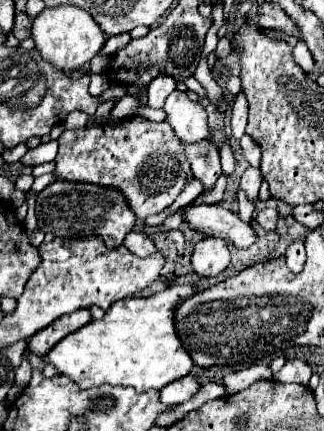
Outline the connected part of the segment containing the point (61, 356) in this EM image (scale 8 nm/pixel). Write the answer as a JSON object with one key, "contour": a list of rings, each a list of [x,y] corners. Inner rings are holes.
{"contour":[[[181,285],[181,287],[167,287],[161,293],[155,293],[151,297],[129,297],[115,301],[99,321],[89,321],[81,329],[65,335],[47,355],[41,359],[45,363],[55,365],[57,373],[69,377],[79,389],[89,389],[95,385],[121,385],[121,387],[133,387],[137,393],[145,393],[149,389],[163,389],[167,383],[185,377],[193,361],[189,353],[183,349],[181,341],[177,339],[175,325],[173,325],[173,309],[177,303],[185,301],[195,293],[195,285]]]}

